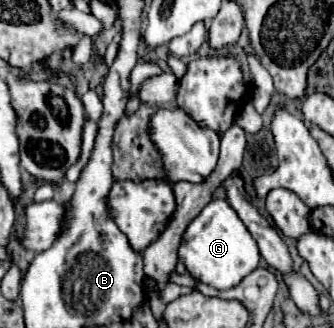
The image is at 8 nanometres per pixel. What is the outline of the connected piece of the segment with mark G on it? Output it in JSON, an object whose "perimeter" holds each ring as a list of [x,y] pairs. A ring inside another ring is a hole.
{"perimeter":[[[224,199],[210,201],[200,215],[188,225],[182,245],[178,249],[180,261],[186,265],[188,273],[218,291],[226,291],[230,287],[236,287],[250,271],[258,269],[260,265],[260,253],[258,245],[244,227],[244,223],[238,219],[234,209]]]}

